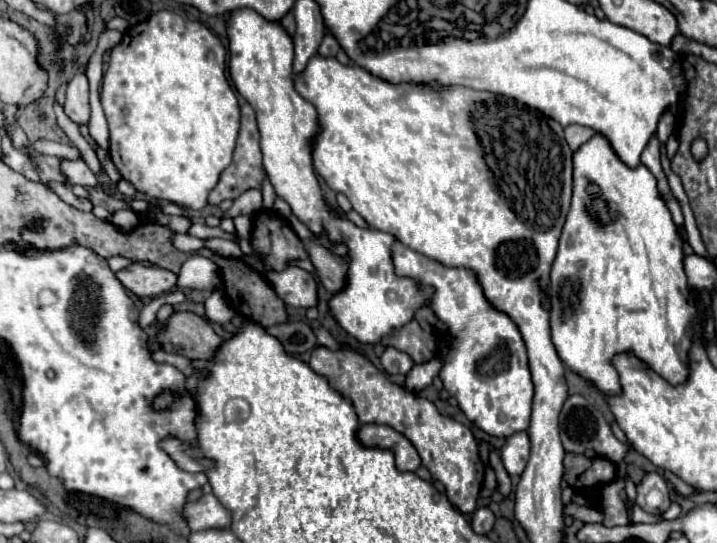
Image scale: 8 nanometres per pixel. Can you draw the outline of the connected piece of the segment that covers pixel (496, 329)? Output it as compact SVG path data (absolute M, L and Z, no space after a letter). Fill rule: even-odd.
M403 243L393 247L393 263L397 275L413 277L421 285L433 285L435 295L429 305L447 325L453 337L453 349L441 369L445 389L459 401L461 411L485 433L495 437L511 437L527 431L533 401L533 381L527 365L527 351L517 325L501 311L493 309L469 269L449 269Z

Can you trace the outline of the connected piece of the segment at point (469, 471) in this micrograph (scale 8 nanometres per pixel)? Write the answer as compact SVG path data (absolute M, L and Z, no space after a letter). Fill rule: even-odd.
M317 347L309 361L311 369L329 379L329 385L347 397L361 423L377 423L389 425L401 435L405 435L413 447L419 451L423 467L429 469L435 481L441 481L447 489L447 499L461 511L473 513L477 505L477 497L483 483L483 461L479 457L479 447L469 427L463 423L445 417L437 411L437 407L423 397L415 397L413 393L403 391L399 385L391 383L373 363L357 355L355 351L329 351L325 347Z

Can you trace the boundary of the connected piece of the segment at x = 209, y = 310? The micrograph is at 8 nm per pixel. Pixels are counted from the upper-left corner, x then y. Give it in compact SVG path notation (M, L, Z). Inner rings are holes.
M213 291L211 297L205 301L205 315L209 321L213 321L217 325L225 325L233 319L235 311L229 307L229 303L221 295L221 291Z

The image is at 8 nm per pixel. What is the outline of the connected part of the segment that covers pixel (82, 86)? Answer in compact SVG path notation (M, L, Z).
M75 75L67 85L65 113L77 125L89 125L91 109L89 109L89 85L85 75Z

